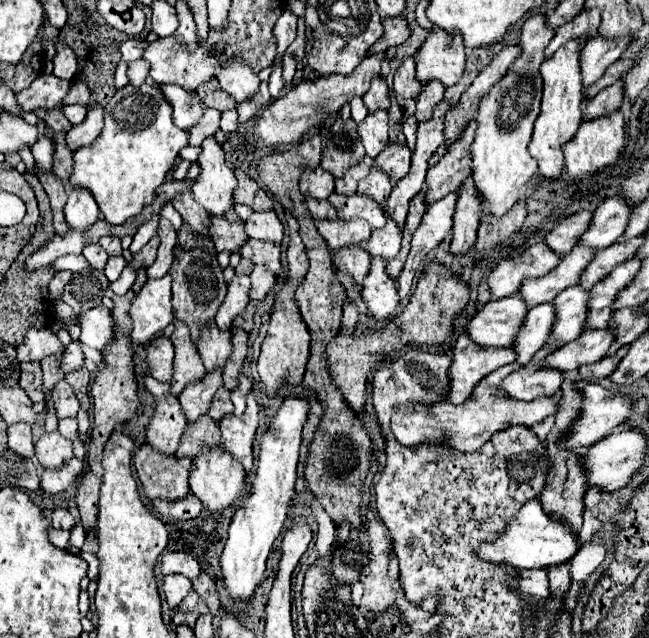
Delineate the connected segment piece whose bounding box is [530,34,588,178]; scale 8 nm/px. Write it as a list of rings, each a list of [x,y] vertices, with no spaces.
[[[580,36],[580,40],[572,40],[564,44],[552,58],[544,60],[540,66],[540,74],[544,78],[544,96],[542,110],[534,122],[534,136],[530,140],[530,154],[538,160],[538,174],[542,178],[558,178],[564,168],[562,146],[576,134],[578,124],[582,122],[580,102],[584,98],[584,84],[580,74],[580,52],[584,48],[584,40],[588,36]]]

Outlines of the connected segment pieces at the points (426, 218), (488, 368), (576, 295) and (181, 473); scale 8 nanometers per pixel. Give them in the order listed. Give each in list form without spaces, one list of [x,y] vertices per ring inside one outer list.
[[[450,192],[448,196],[444,196],[444,200],[436,200],[436,202],[428,204],[428,208],[422,216],[422,224],[414,232],[412,250],[408,254],[404,270],[398,278],[400,298],[404,298],[410,292],[416,272],[422,270],[422,262],[424,262],[426,254],[432,248],[436,248],[446,238],[448,230],[452,228],[452,214],[454,214],[456,202],[458,202],[458,192]]]
[[[460,334],[452,348],[450,390],[446,400],[452,404],[462,404],[472,394],[476,382],[488,376],[488,372],[494,372],[514,360],[516,352],[512,348],[482,348],[472,344],[466,334]]]
[[[570,286],[564,292],[556,294],[550,304],[556,310],[556,320],[544,346],[564,346],[576,340],[576,336],[580,336],[580,332],[584,330],[588,290]]]
[[[144,442],[134,454],[134,466],[150,500],[180,500],[180,496],[188,494],[190,458],[166,456]]]

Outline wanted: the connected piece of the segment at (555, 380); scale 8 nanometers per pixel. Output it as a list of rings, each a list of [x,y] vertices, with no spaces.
[[[542,348],[540,352],[536,352],[536,356],[532,356],[526,366],[506,376],[500,384],[500,394],[504,398],[516,398],[524,402],[532,402],[542,396],[552,396],[560,388],[564,374],[550,368],[540,368],[540,364],[554,350],[556,348]]]

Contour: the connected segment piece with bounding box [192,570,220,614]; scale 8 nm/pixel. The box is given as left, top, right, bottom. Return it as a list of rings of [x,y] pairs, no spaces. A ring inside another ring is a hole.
[[[202,570],[200,576],[196,578],[196,582],[192,582],[194,590],[208,602],[208,608],[210,608],[210,614],[216,614],[220,610],[220,600],[218,600],[218,594],[216,594],[216,584],[214,580]]]

